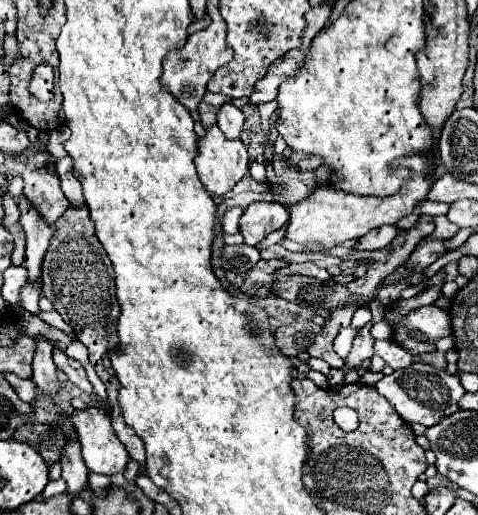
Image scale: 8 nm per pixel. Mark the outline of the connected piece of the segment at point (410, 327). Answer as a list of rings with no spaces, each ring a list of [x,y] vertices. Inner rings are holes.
[[[428,305],[428,307],[420,307],[420,309],[412,311],[408,317],[404,317],[394,327],[394,341],[400,343],[404,349],[408,349],[412,355],[420,355],[420,353],[436,351],[434,341],[438,341],[440,337],[446,337],[450,333],[452,333],[452,327],[450,327],[448,311]],[[410,331],[420,331],[430,341],[412,339]]]

